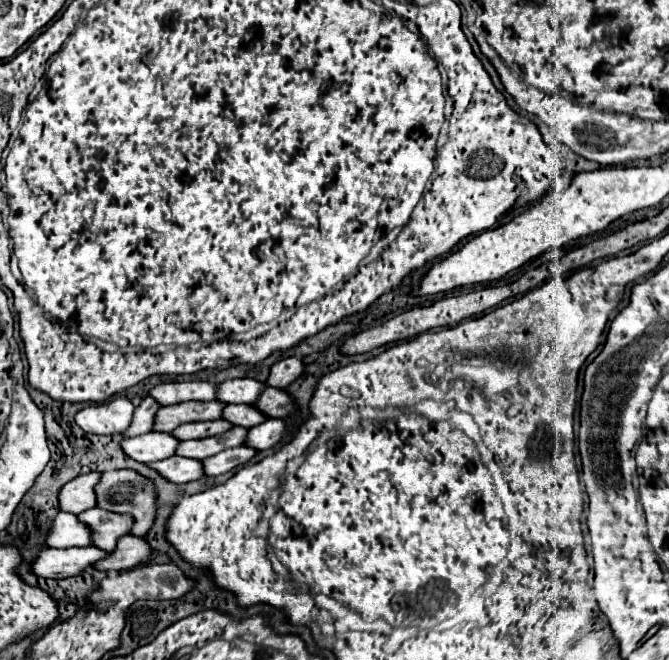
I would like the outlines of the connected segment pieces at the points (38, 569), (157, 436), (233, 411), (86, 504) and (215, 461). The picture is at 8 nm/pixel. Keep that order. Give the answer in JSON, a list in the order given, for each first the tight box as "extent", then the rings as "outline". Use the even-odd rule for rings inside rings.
[{"extent":[32,546,108,578],"outline":[[[94,546],[84,548],[44,548],[36,554],[32,560],[32,574],[38,578],[70,578],[76,576],[88,568],[96,560],[106,558],[108,552],[102,552]]]},{"extent":[120,432,178,464],"outline":[[[148,432],[142,436],[122,440],[120,444],[122,452],[128,458],[144,464],[170,458],[176,446],[178,446],[178,440],[174,440],[174,436],[170,436],[168,432]]]},{"extent":[222,404,266,428],"outline":[[[228,404],[222,410],[222,420],[230,422],[234,426],[252,428],[254,424],[262,424],[266,420],[266,416],[262,416],[260,412],[254,412],[254,408],[250,408],[250,404]]]},{"extent":[58,472,98,514],"outline":[[[98,472],[90,474],[80,474],[74,480],[66,482],[60,492],[58,492],[58,510],[60,512],[70,512],[70,514],[80,514],[86,508],[94,508],[94,484],[98,482]]]},{"extent":[202,446,256,476],"outline":[[[246,446],[222,450],[222,452],[218,452],[218,454],[202,460],[204,476],[220,476],[220,474],[226,474],[226,472],[230,472],[230,470],[246,464],[254,454],[256,452],[252,448],[246,448]]]}]

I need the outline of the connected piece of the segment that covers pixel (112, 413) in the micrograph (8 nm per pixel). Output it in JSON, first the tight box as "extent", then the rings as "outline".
{"extent":[74,398,134,434],"outline":[[[114,398],[98,406],[82,408],[74,420],[90,434],[120,434],[130,426],[134,406],[128,398]]]}

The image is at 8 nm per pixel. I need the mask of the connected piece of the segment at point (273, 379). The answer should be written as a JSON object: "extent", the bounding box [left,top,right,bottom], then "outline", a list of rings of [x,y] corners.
{"extent":[266,356,304,388],"outline":[[[294,356],[284,358],[276,364],[272,364],[266,384],[272,388],[286,388],[288,384],[292,384],[302,374],[302,370],[304,370],[304,364],[300,358],[294,358]]]}

